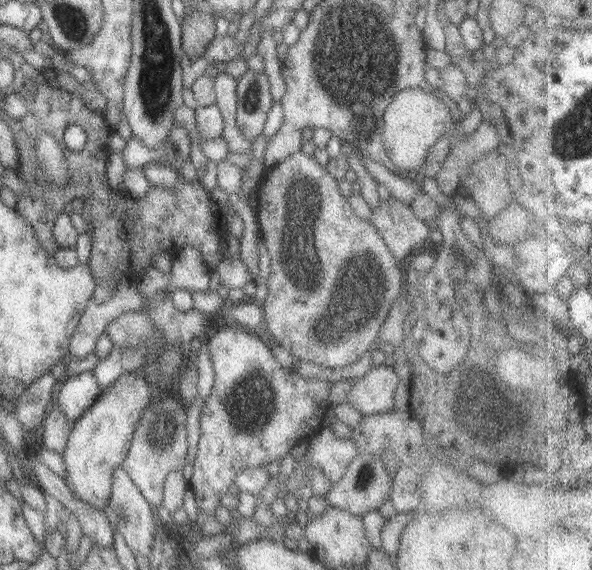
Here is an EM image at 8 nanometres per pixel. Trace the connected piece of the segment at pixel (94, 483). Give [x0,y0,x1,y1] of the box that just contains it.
[61,370,167,512]

